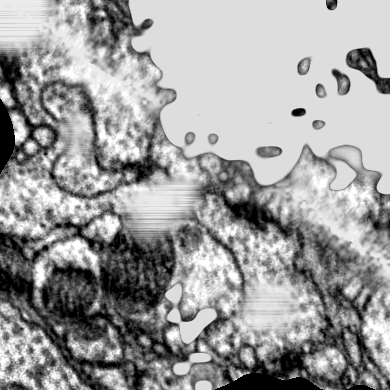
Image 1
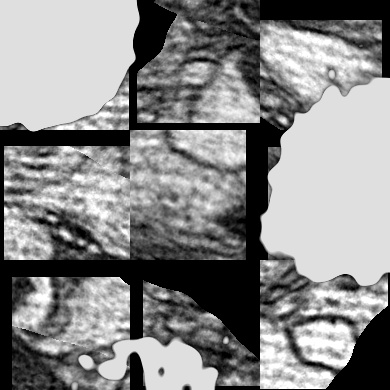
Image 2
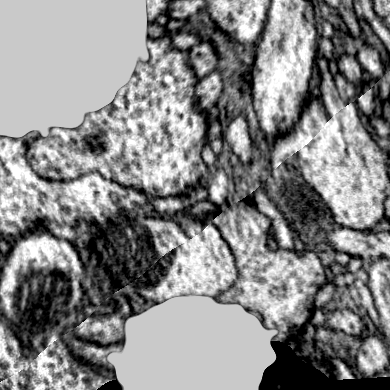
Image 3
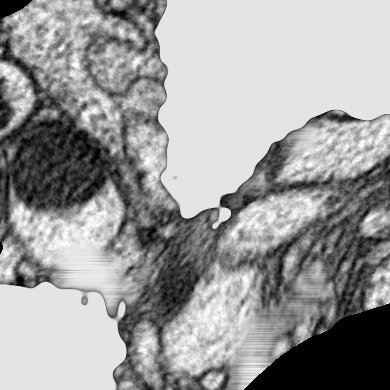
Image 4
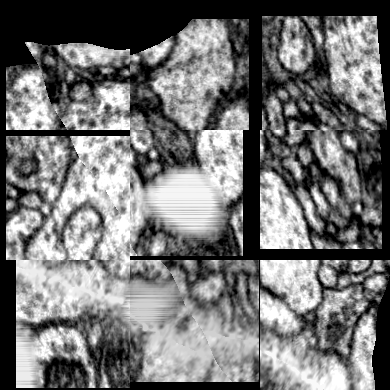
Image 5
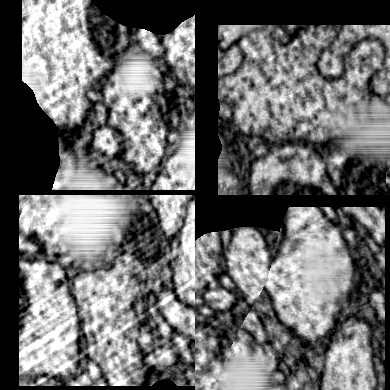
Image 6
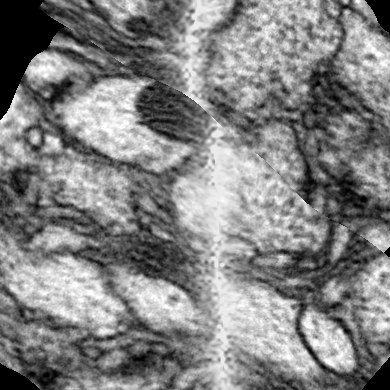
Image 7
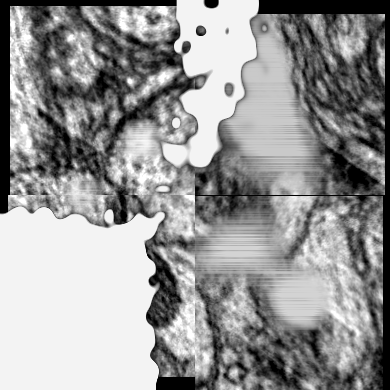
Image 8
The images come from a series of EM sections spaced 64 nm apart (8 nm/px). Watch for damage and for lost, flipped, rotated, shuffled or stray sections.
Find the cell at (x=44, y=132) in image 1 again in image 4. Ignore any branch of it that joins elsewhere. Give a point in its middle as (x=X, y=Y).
(x=142, y=20)

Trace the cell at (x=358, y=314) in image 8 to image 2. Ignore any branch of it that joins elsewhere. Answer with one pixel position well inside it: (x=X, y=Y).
(x=319, y=72)

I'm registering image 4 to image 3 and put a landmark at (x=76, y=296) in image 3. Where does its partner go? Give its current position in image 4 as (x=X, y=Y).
(x=3, y=131)

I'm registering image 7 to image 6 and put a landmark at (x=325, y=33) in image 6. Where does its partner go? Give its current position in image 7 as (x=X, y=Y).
(x=298, y=109)

